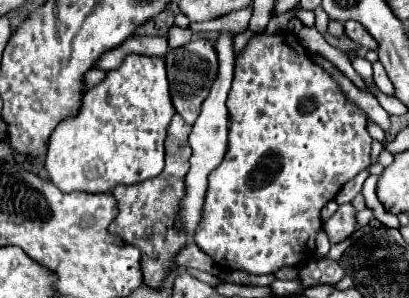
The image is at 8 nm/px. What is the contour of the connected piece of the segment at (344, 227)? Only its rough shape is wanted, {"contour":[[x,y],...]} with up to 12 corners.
{"contour":[[336,211],[324,221],[324,231],[332,245],[356,231],[350,225],[352,211]]}

